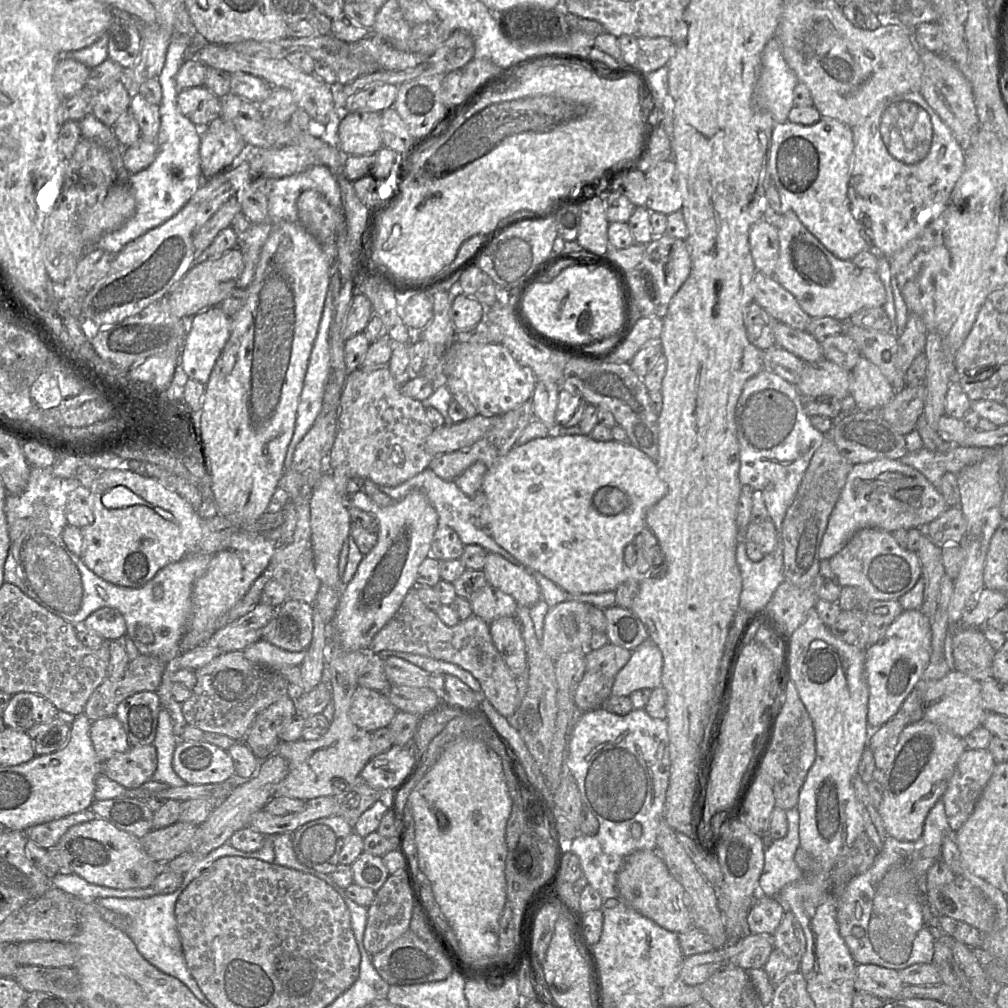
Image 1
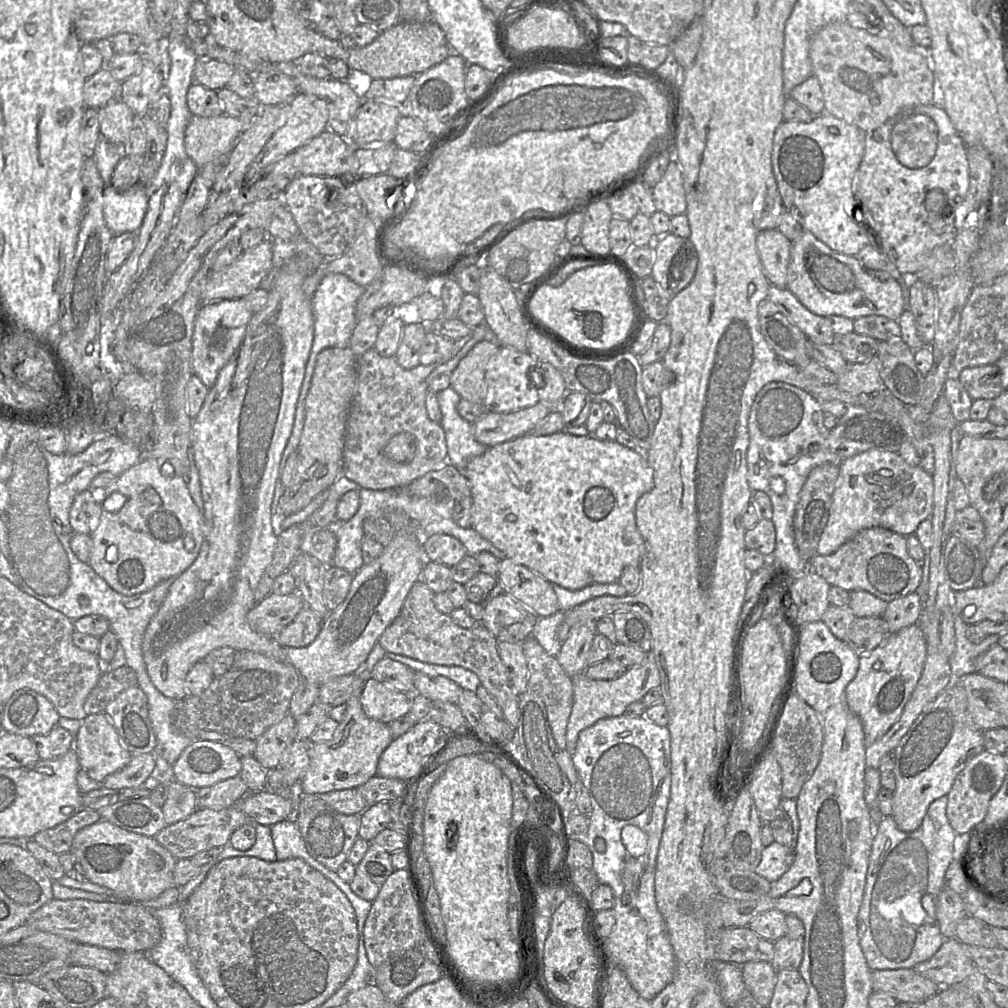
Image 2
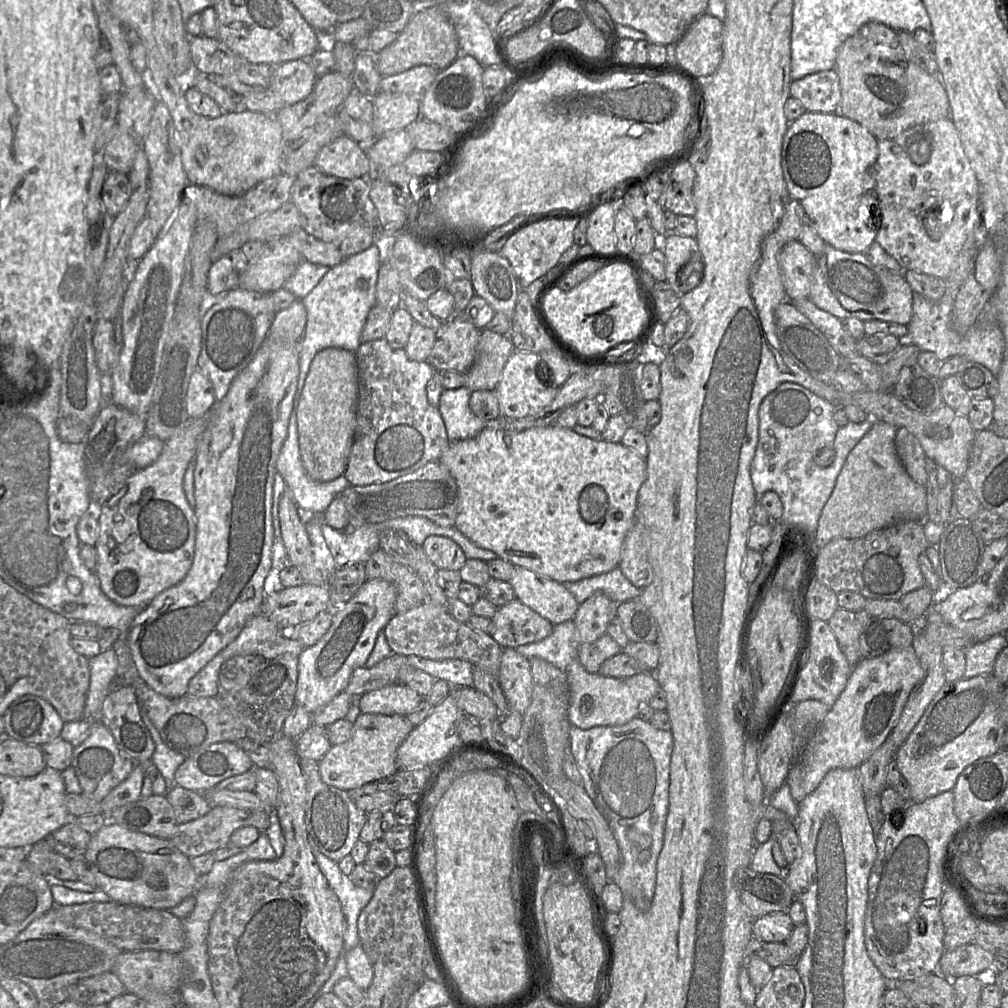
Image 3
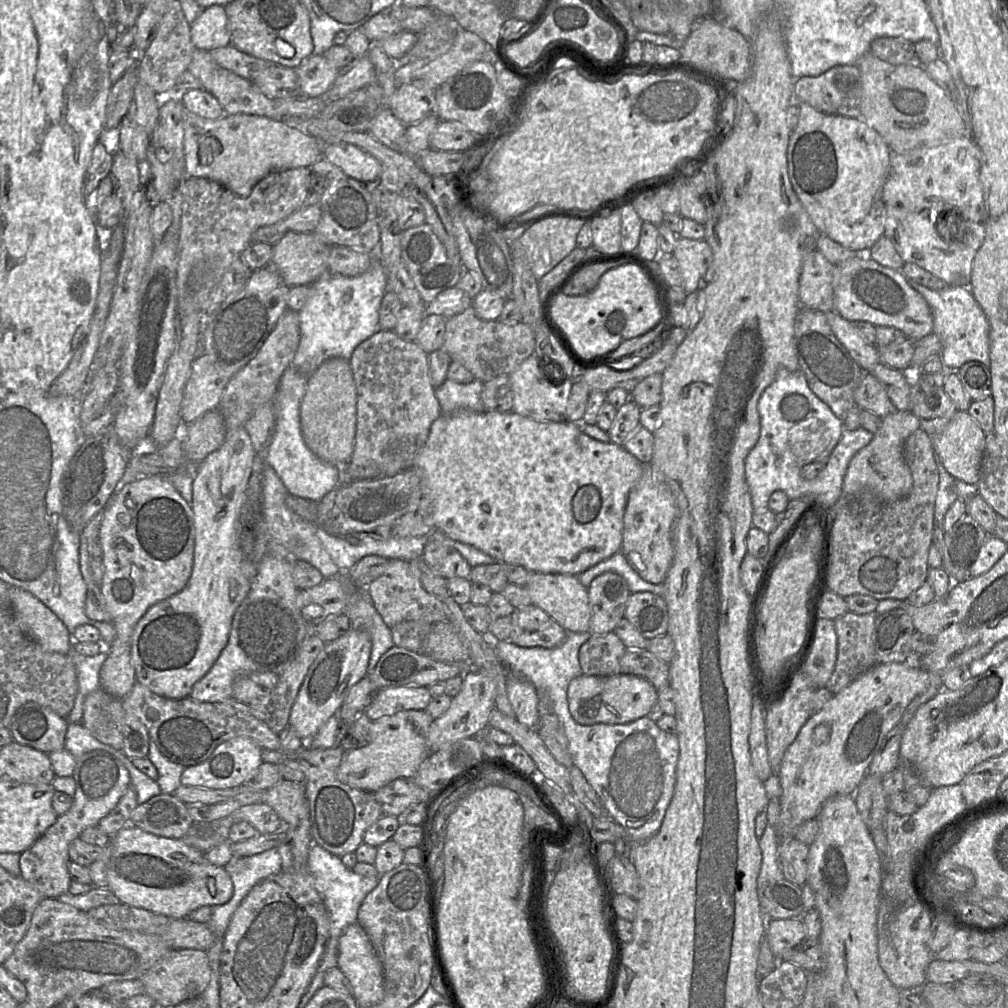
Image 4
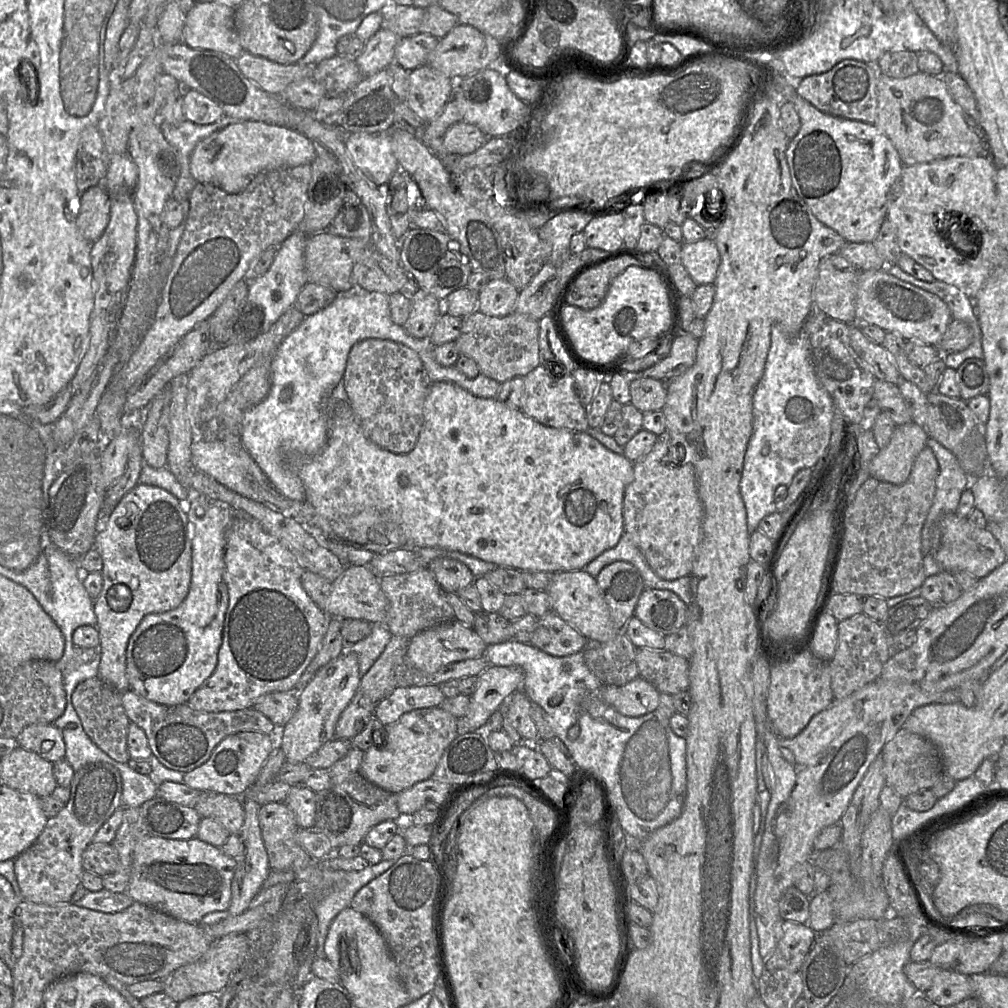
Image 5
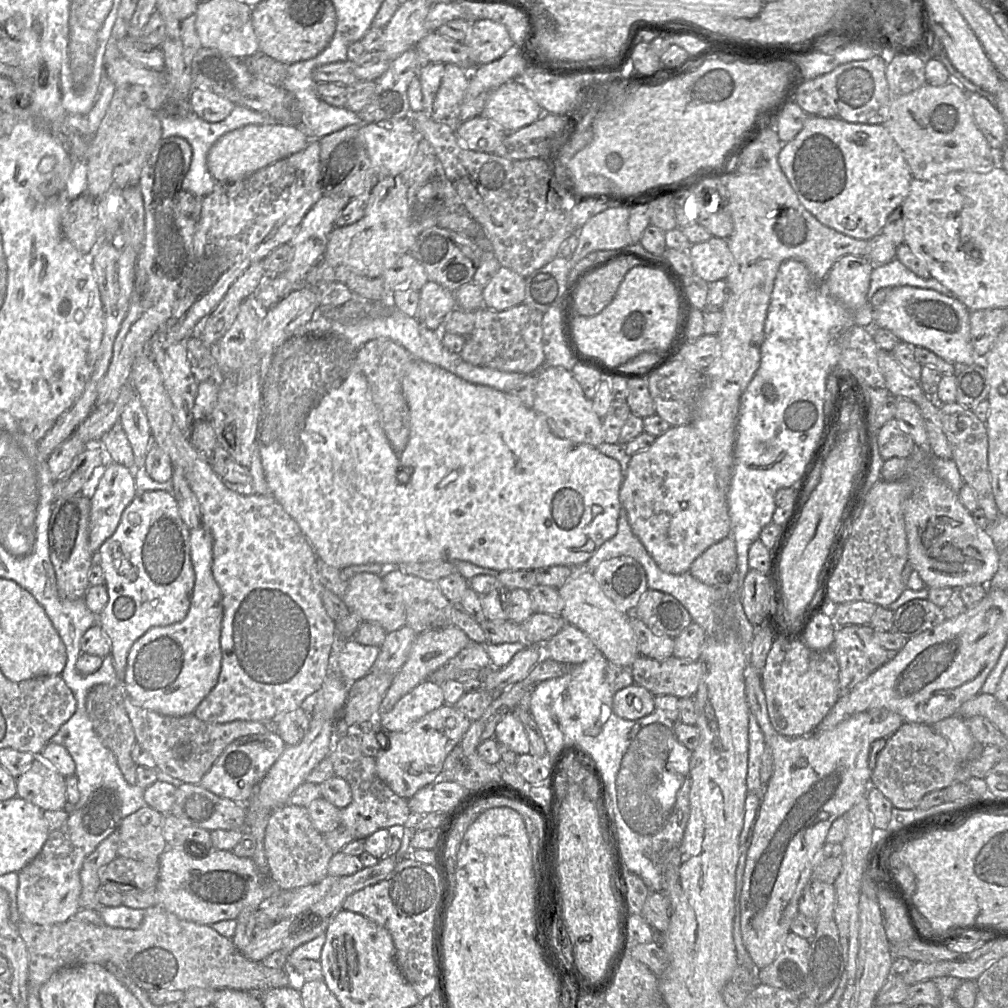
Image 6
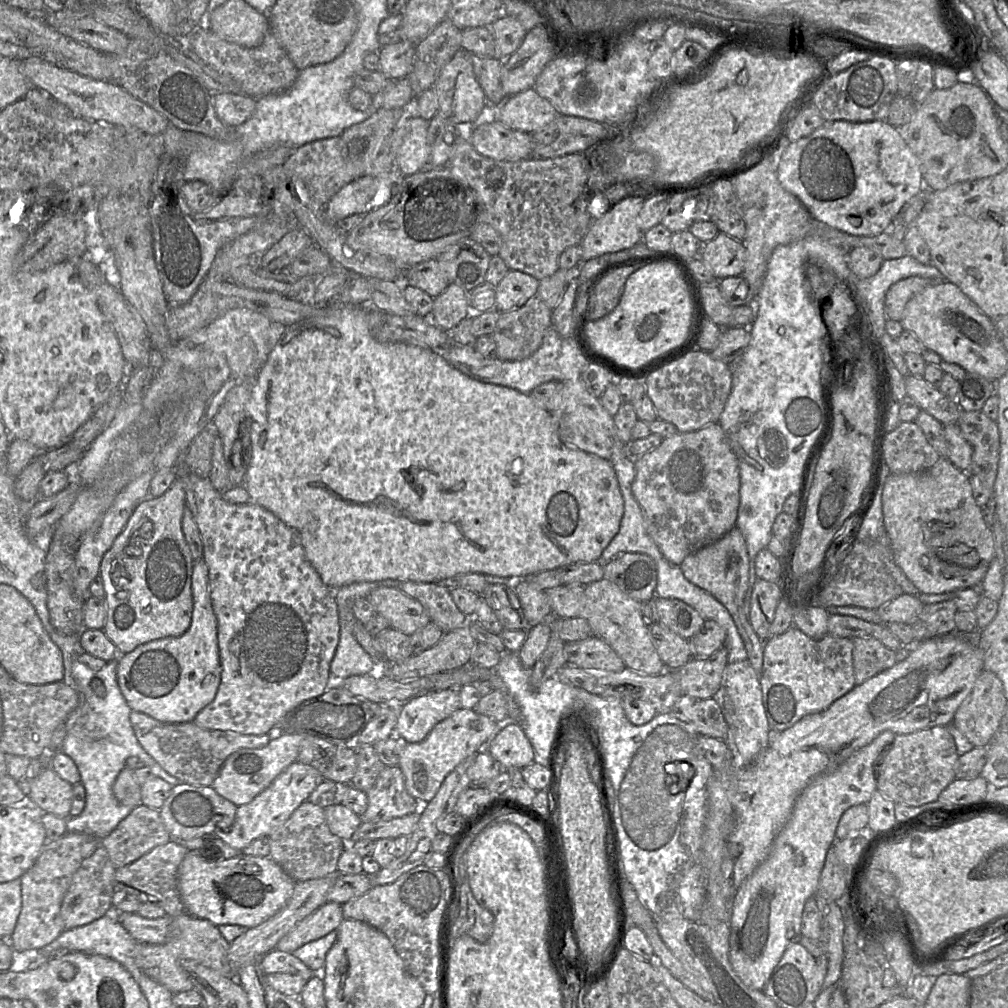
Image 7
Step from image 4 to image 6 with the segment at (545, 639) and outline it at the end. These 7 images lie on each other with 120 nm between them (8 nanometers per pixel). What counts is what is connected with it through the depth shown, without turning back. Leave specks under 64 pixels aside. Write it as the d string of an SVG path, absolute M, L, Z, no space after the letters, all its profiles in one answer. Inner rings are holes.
M569 623L542 649L545 657L568 666L581 664L600 652L587 635Z

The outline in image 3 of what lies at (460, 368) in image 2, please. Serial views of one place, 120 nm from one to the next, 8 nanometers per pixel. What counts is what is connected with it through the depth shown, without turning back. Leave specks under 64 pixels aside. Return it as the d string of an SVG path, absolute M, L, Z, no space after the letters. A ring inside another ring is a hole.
M480 330L474 363L466 373L462 373L465 387L472 392L495 390L508 358L515 351L509 335Z

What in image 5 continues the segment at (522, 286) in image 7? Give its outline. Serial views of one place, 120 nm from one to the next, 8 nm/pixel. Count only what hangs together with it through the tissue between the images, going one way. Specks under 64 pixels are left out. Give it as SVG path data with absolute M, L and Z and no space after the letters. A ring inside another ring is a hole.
M505 277L489 279L479 292L479 310L488 315L501 317L514 312L519 290Z

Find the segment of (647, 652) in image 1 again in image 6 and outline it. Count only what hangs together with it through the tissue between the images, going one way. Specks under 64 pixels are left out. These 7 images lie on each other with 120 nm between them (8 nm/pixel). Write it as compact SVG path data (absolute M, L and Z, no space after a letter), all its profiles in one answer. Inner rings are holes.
M633 683L615 693L612 707L620 718L638 720L655 711L655 696Z

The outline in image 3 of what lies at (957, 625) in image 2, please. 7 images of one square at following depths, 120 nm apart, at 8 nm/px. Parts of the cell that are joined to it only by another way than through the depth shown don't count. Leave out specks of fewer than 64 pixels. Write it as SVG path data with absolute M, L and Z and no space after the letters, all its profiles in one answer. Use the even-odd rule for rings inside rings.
M1004 634L994 635L963 650L966 659L964 677L966 679L993 673L997 655L1007 646Z

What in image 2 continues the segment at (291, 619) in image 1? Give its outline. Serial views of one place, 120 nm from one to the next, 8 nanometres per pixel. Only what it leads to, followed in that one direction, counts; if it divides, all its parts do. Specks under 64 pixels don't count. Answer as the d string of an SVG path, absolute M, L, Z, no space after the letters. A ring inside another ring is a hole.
M305 606L295 619L275 636L275 639L283 647L305 647L316 639L323 621L324 618Z

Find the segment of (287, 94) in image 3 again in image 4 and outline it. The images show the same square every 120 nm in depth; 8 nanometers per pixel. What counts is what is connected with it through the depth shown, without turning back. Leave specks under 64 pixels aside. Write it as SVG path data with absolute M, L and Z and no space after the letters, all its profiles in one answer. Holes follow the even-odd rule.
M312 55L294 70L299 79L301 95L320 97L330 89L339 69L323 55Z

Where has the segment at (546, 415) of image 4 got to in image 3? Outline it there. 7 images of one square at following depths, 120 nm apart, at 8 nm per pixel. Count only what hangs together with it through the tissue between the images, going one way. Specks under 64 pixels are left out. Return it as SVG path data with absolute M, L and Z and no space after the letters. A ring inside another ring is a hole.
M515 350L510 355L495 388L501 418L521 419L535 415L554 399L559 388L547 387L539 381L545 380L545 370L539 371L540 365L539 355L535 352Z

